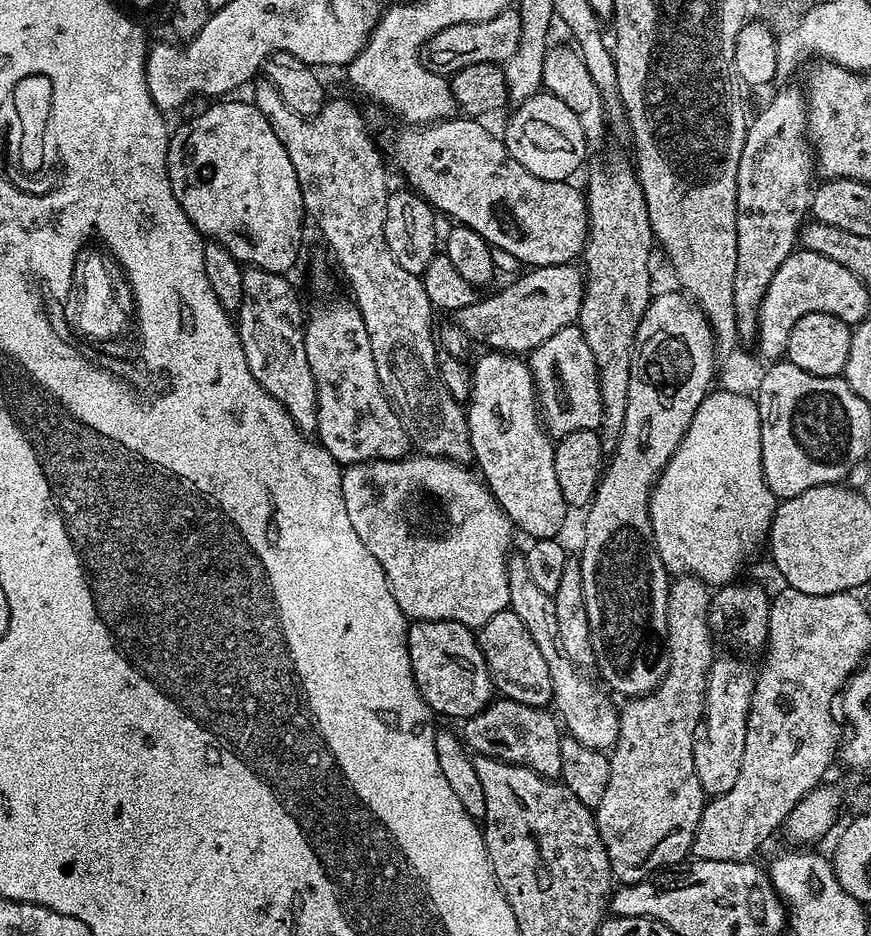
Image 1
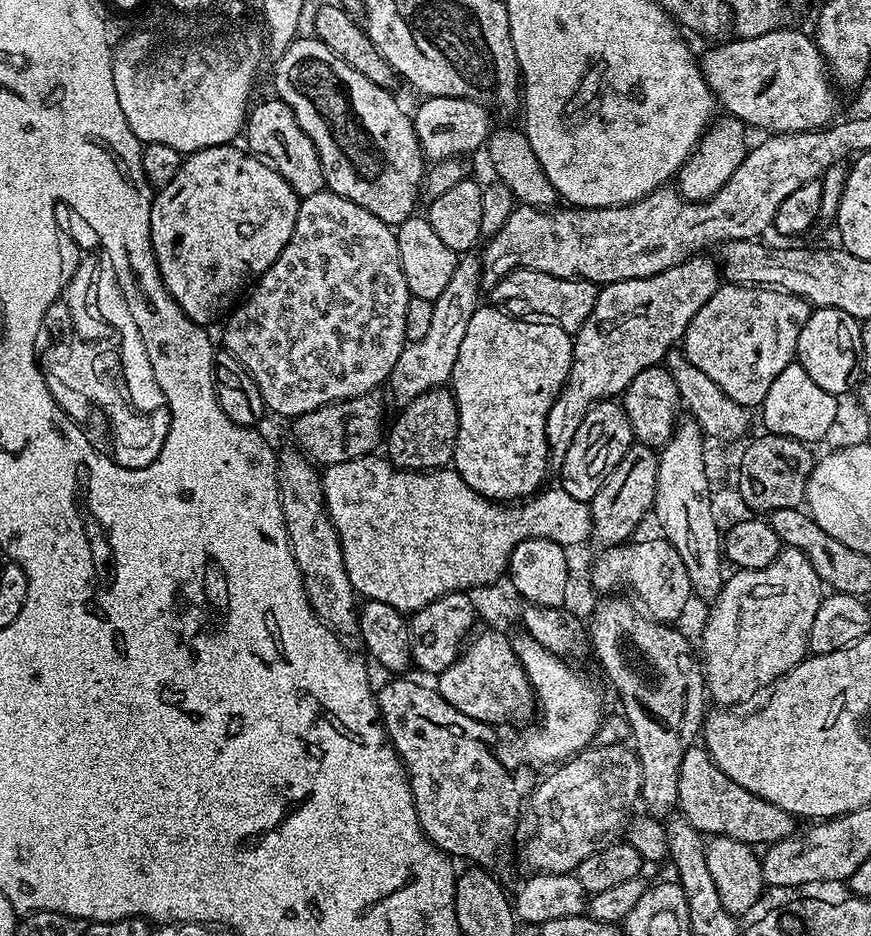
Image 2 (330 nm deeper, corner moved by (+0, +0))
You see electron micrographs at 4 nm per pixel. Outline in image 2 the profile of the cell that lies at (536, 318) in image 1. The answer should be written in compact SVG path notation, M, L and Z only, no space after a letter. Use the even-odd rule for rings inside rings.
M379 395L355 396L322 406L310 414L302 414L291 421L295 447L303 452L313 464L327 466L338 462L350 462L359 456L377 451L376 443L386 436L384 404Z

